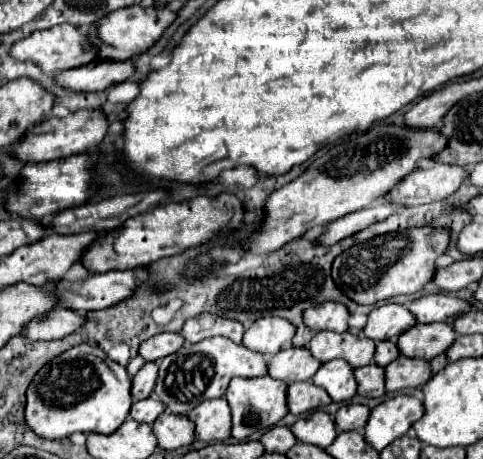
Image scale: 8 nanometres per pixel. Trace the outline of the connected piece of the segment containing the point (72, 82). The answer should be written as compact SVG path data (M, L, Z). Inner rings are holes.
M94 59L82 67L54 75L54 81L64 89L82 93L82 91L104 91L116 83L126 81L130 75L134 75L132 61L108 63Z

